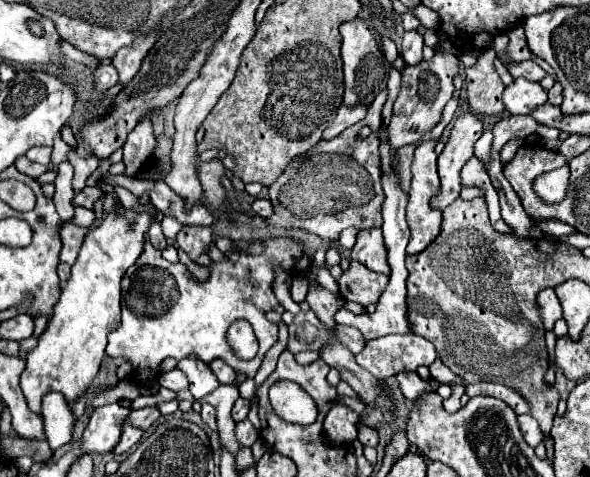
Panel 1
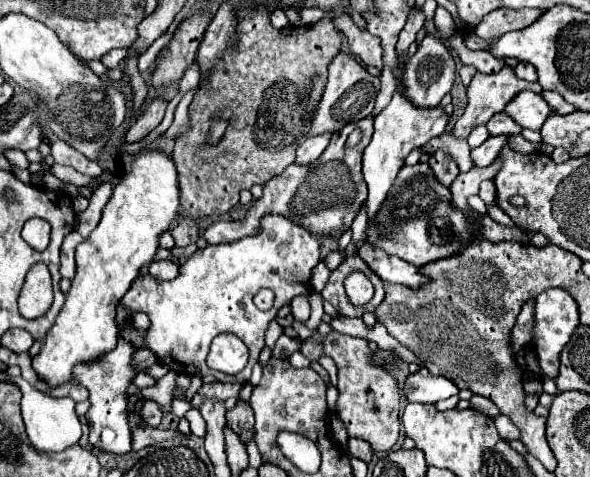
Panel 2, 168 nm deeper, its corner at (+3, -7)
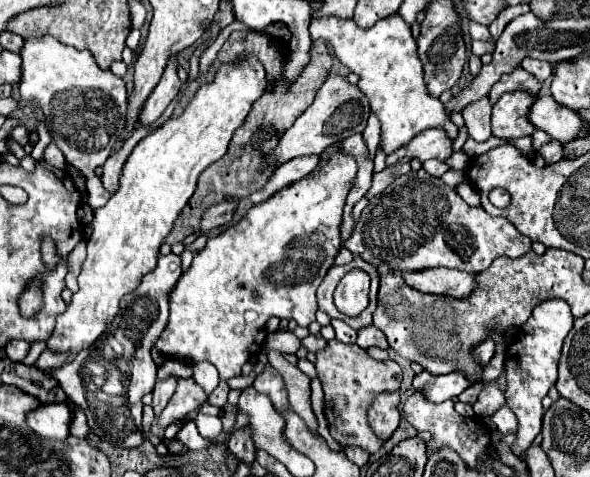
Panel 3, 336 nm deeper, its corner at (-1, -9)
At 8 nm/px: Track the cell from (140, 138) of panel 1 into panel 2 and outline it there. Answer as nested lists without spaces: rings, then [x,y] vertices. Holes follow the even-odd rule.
[[[155,98],[155,100],[145,108],[145,112],[139,116],[139,120],[129,128],[125,140],[127,140],[129,144],[139,142],[139,140],[141,140],[143,136],[147,136],[153,128],[157,128],[159,122],[163,120],[165,106],[167,106],[167,102],[165,102],[163,98]]]

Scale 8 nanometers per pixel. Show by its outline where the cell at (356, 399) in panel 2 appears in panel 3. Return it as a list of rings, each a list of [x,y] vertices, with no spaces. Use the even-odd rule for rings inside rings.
[[[331,340],[325,350],[317,352],[315,368],[317,368],[317,378],[325,392],[325,416],[329,422],[331,436],[343,448],[359,446],[369,454],[377,452],[383,442],[375,434],[371,434],[365,418],[365,406],[369,406],[369,402],[373,400],[373,394],[379,394],[381,390],[401,388],[401,366],[393,360],[377,362],[357,344],[349,346],[339,340]]]

